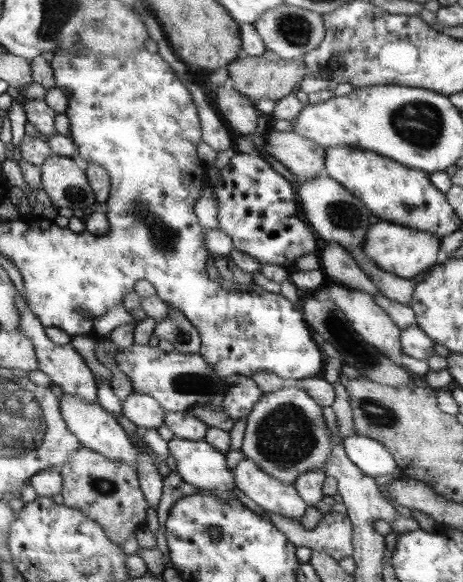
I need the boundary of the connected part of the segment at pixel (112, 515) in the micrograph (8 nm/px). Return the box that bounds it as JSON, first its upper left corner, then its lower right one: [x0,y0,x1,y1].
[61,447,149,546]

